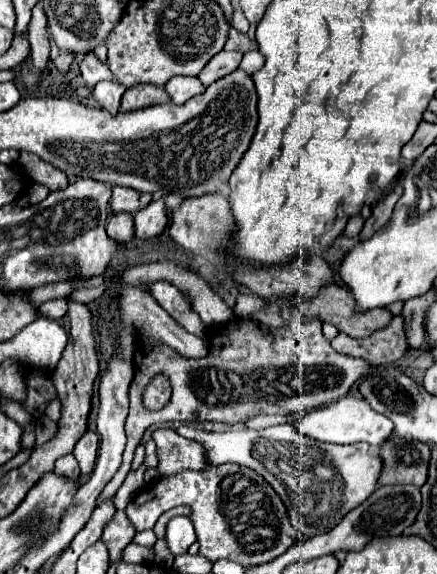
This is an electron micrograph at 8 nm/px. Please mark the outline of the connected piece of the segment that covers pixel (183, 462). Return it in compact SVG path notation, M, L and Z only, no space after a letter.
M162 428L152 434L158 446L158 472L162 478L182 470L202 470L206 468L206 454L202 446L194 440L182 438L176 430Z

